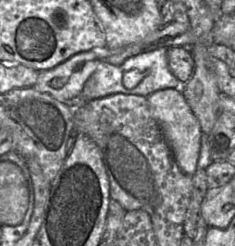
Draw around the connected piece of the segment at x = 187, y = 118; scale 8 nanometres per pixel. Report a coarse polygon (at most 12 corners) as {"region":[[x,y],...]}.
{"region":[[180,89],[147,97],[180,169],[197,170],[202,130]]}

